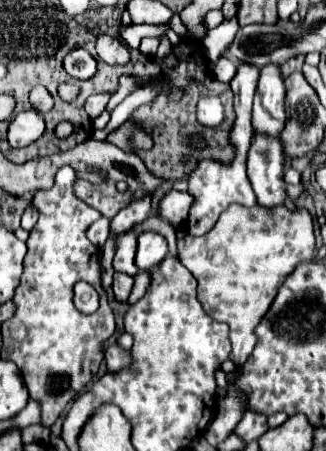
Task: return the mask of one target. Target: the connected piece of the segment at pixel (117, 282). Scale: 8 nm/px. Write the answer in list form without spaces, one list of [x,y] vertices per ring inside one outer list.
[[[116,272],[116,274],[114,274],[114,284],[112,284],[112,290],[114,290],[114,294],[116,294],[116,300],[120,300],[120,302],[128,300],[130,290],[132,290],[132,284],[134,284],[134,278],[130,278],[128,274]]]

